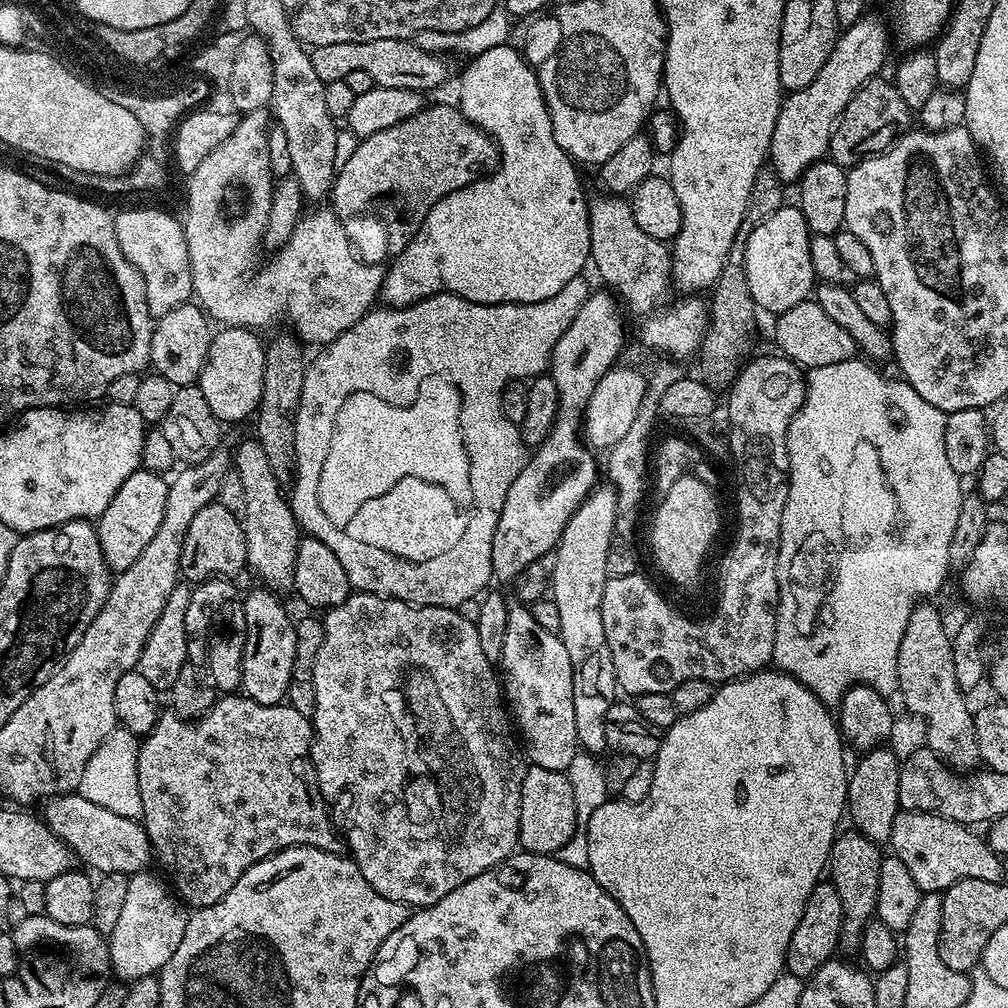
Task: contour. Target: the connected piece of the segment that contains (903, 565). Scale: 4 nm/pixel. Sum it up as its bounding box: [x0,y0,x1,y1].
[774,358,966,705]

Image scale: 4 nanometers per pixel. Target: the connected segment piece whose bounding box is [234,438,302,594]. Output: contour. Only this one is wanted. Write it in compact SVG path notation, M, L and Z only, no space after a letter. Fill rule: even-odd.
M254 438L244 440L234 452L234 470L238 478L242 478L242 490L246 493L246 514L242 517L244 533L248 539L248 563L247 567L257 576L263 587L277 593L284 594L289 591L294 582L294 562L298 554L298 546L302 539L302 529L298 523L297 513L292 513L288 500L284 497L285 489L274 478L274 470L270 470L270 458L266 458L266 450Z

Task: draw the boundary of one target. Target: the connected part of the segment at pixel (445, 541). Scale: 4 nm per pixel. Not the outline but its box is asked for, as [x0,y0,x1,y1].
[332,480,472,566]

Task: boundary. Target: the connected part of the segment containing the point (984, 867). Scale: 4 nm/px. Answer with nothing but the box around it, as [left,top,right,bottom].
[890,812,1003,893]

